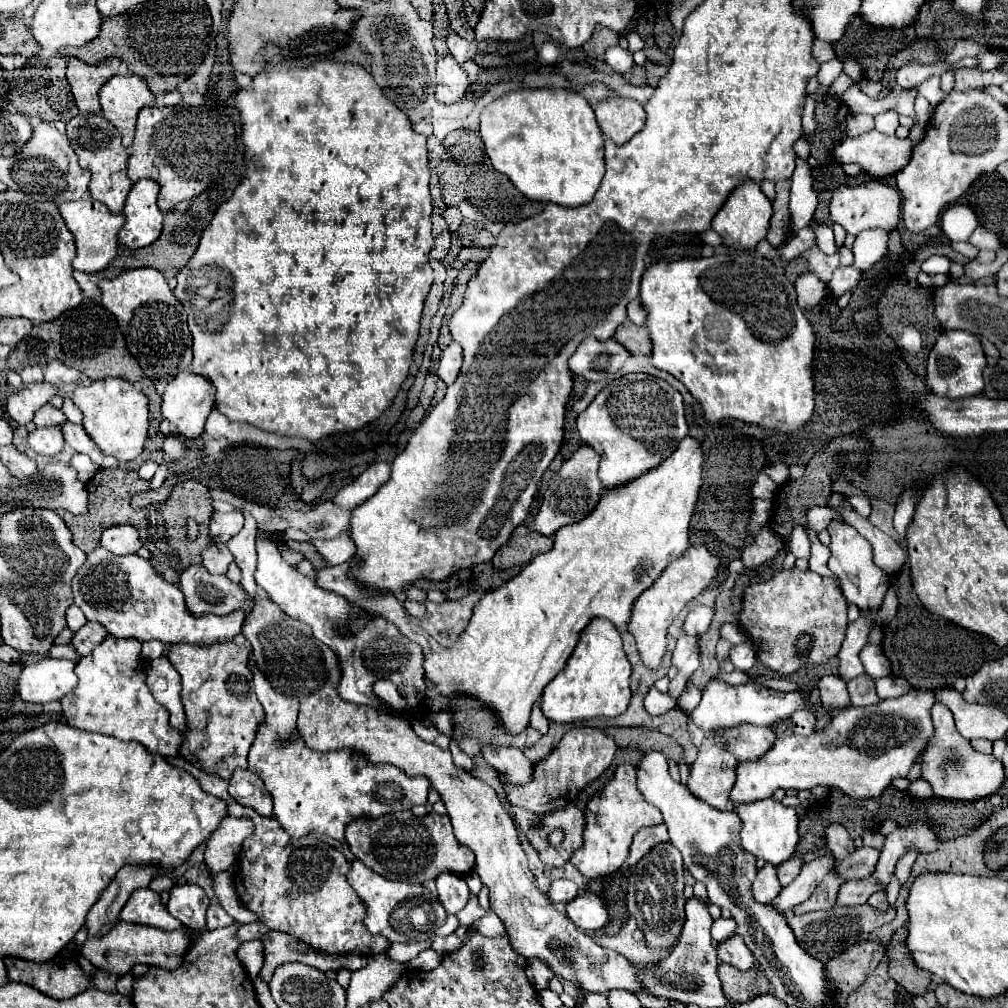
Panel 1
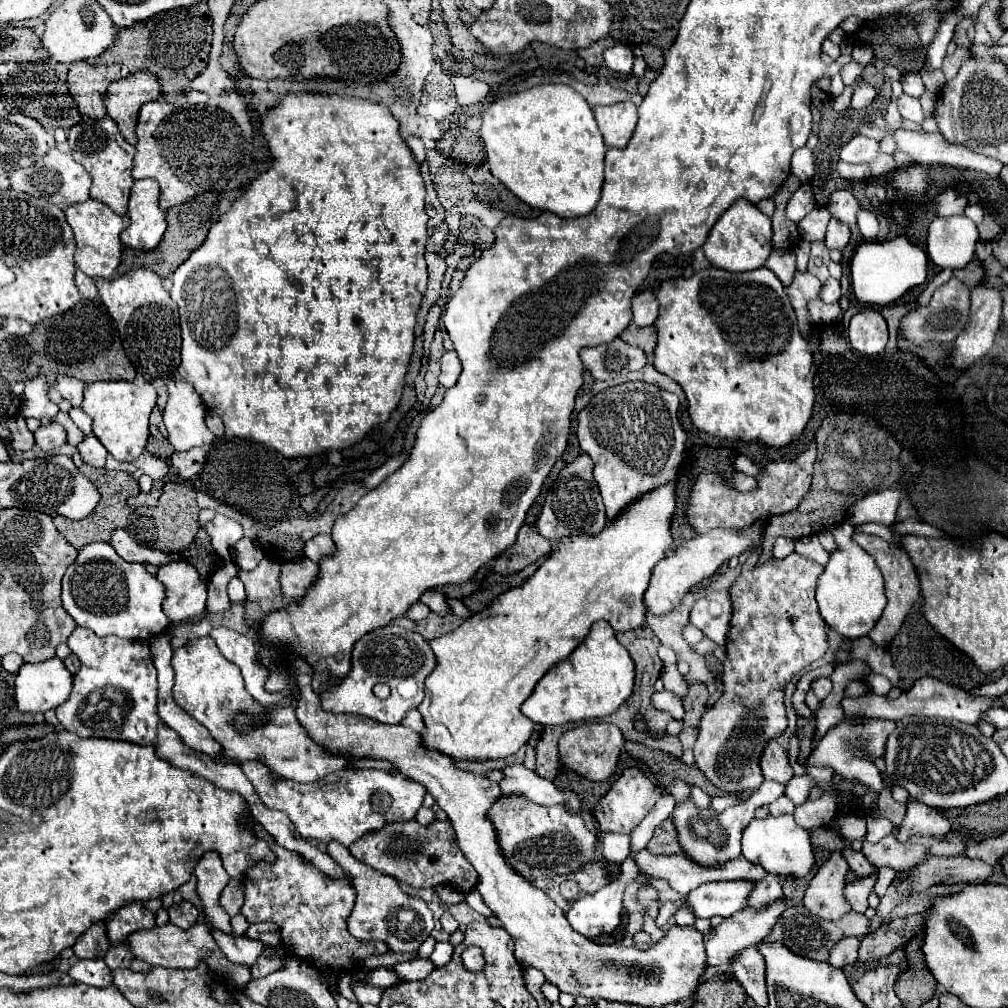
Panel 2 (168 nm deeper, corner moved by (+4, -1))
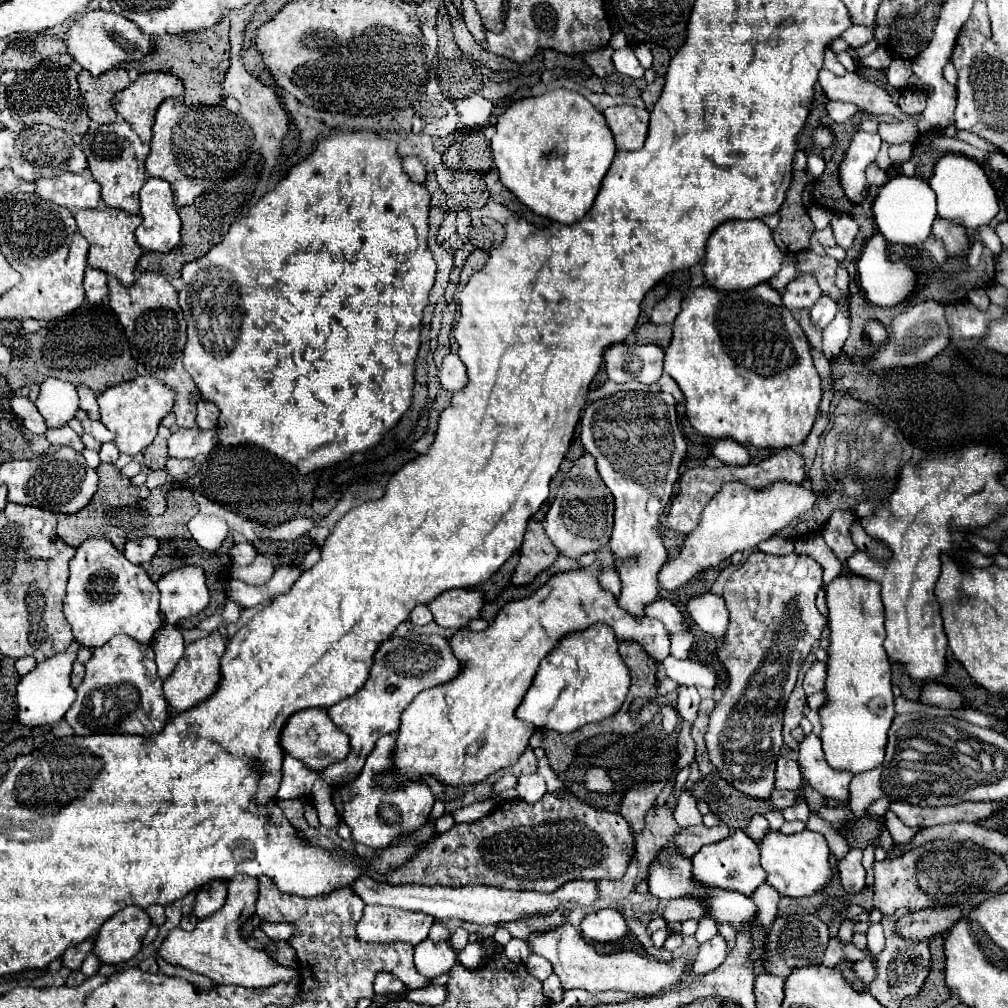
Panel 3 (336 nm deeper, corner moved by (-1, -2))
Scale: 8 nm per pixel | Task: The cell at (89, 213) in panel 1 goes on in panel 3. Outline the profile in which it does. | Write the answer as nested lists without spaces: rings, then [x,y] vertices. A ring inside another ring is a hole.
[[[100,206],[100,208],[92,208],[92,210],[78,210],[74,218],[76,218],[78,230],[90,242],[88,266],[104,270],[108,276],[118,278],[120,284],[124,284],[124,286],[132,284],[134,268],[142,254],[142,248],[136,244],[134,230],[140,226],[142,218],[138,214],[128,214],[124,210],[116,210],[116,208],[108,208],[108,206]]]

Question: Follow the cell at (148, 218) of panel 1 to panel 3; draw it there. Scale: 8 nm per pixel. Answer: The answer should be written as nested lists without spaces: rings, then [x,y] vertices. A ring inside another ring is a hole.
[[[160,178],[146,180],[146,184],[140,190],[140,216],[142,216],[142,224],[136,228],[136,242],[142,250],[168,252],[180,242],[180,218],[168,182]]]

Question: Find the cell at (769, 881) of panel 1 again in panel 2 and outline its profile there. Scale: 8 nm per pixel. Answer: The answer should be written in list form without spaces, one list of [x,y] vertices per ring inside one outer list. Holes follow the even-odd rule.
[[[719,881],[703,883],[685,897],[685,905],[695,917],[711,919],[713,915],[731,917],[735,911],[743,909],[747,897],[755,883],[749,881]]]

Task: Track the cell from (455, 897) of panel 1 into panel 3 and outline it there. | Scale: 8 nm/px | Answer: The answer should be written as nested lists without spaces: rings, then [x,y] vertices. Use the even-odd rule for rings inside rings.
[[[458,926],[456,932],[450,936],[450,942],[452,942],[458,950],[462,950],[462,948],[468,944],[468,934],[470,934],[468,930],[464,930],[462,926]]]

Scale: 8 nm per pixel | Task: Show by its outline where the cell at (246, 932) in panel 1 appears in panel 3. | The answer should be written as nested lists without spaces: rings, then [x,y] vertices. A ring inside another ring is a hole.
[[[262,922],[260,928],[272,940],[288,940],[292,936],[292,926],[288,922]]]

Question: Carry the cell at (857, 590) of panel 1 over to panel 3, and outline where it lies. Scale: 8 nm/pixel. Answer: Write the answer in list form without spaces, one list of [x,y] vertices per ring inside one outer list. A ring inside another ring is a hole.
[[[854,572],[836,576],[830,584],[826,584],[826,604],[828,604],[828,620],[830,620],[830,660],[828,660],[828,680],[826,694],[828,702],[820,710],[824,730],[820,734],[822,748],[826,754],[826,762],[836,770],[850,770],[854,774],[876,768],[884,762],[884,748],[888,730],[894,718],[894,696],[890,684],[890,662],[884,650],[884,604],[880,596],[880,584],[858,576]]]

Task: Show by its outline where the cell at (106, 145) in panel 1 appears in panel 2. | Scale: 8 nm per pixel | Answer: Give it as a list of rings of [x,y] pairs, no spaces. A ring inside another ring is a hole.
[[[111,117],[83,119],[81,123],[69,129],[69,147],[73,151],[73,159],[81,163],[93,179],[91,197],[109,205],[117,215],[125,215],[127,201],[129,201],[129,189],[133,185],[131,167],[133,167],[135,147],[123,139],[123,135],[117,129],[117,123]]]

